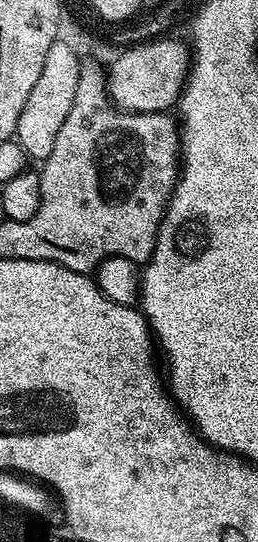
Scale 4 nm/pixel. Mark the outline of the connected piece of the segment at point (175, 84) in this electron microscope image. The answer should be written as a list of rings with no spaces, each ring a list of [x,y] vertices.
[[[145,39],[139,45],[131,45],[121,53],[107,69],[109,99],[126,113],[164,113],[178,104],[185,79],[189,75],[191,49],[181,41]]]

